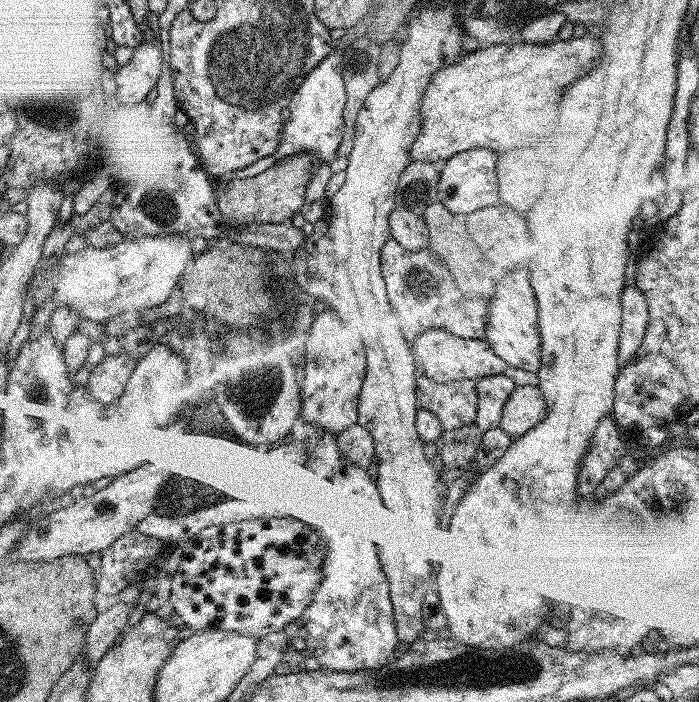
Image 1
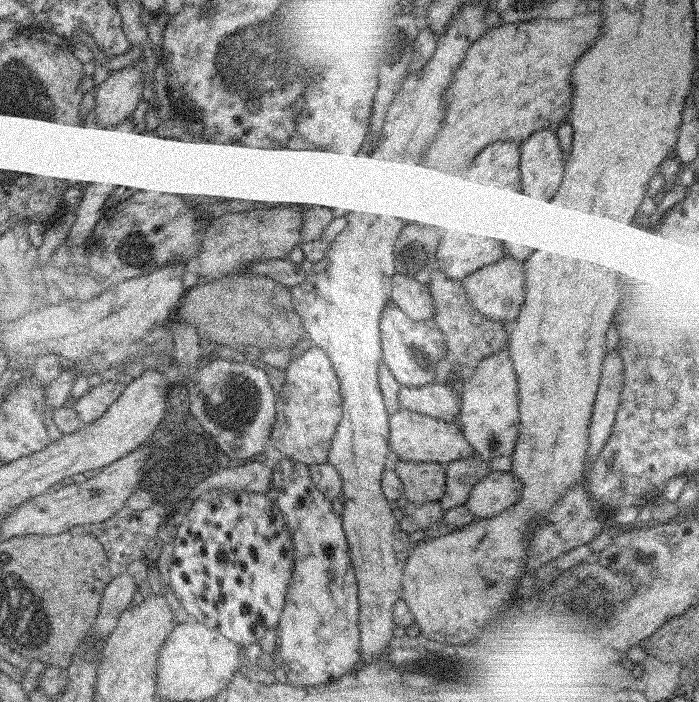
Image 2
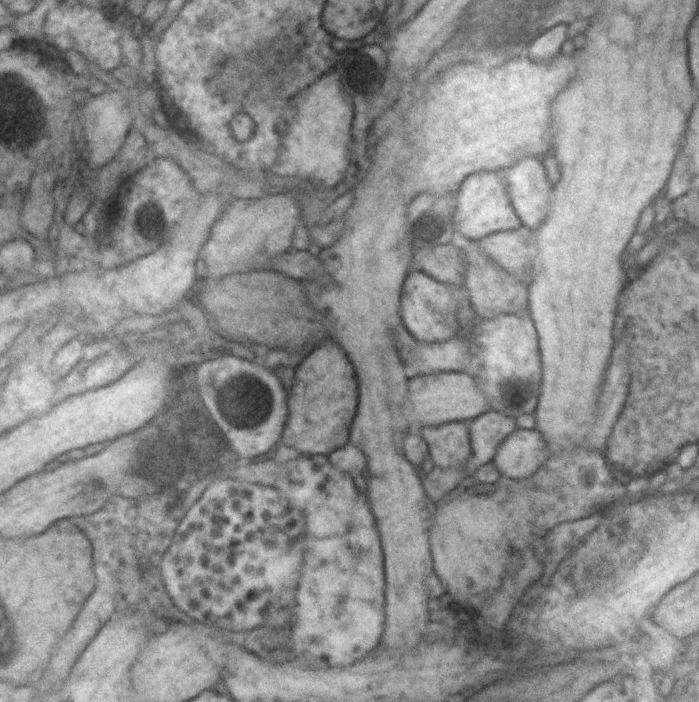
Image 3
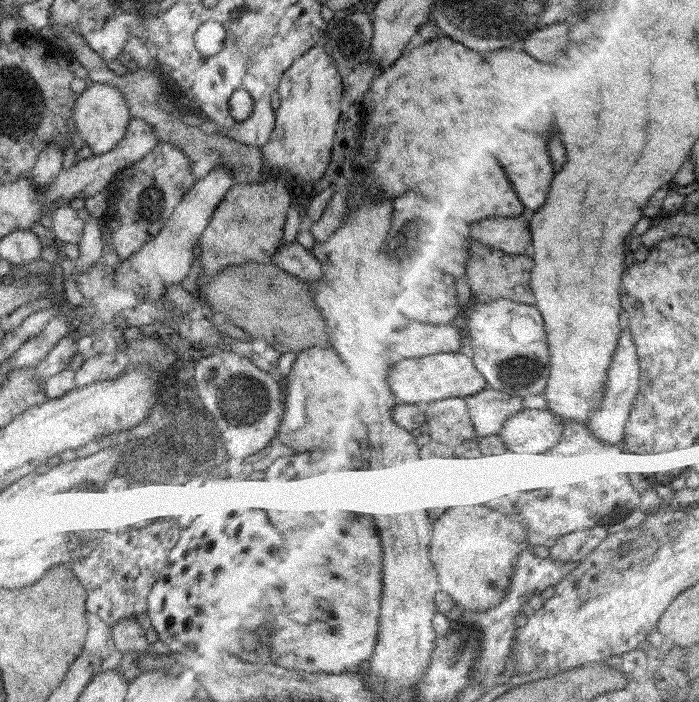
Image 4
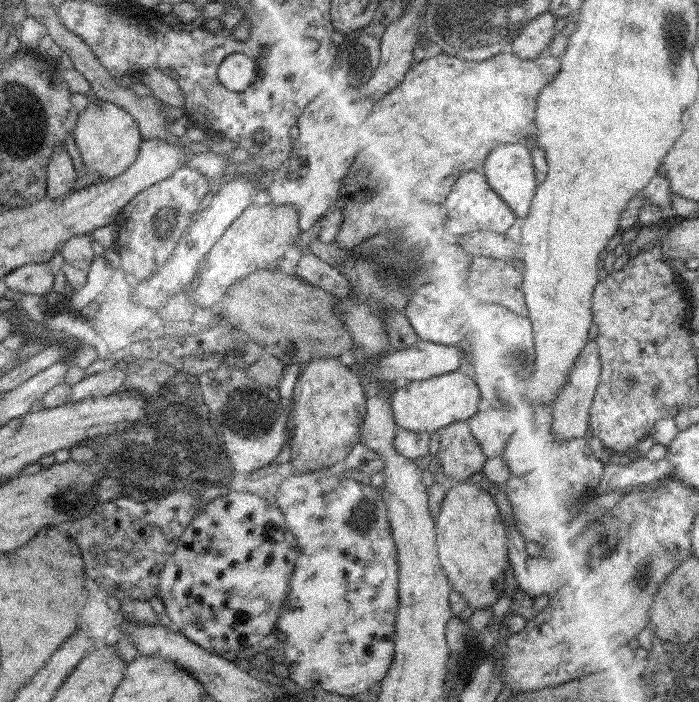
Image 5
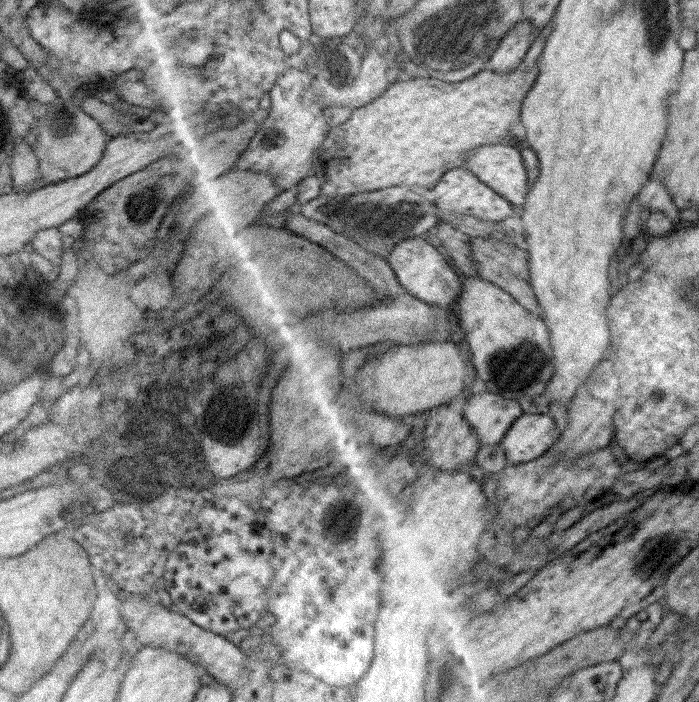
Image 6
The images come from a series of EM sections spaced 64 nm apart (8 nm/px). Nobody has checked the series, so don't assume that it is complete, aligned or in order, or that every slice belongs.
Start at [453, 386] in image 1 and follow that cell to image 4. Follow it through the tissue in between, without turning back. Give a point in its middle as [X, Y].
[448, 419]

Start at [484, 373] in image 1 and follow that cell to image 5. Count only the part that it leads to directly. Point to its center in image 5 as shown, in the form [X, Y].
[429, 405]

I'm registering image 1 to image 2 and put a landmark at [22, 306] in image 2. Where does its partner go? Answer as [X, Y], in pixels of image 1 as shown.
[34, 253]

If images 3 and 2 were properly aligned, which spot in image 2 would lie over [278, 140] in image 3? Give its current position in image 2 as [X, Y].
[289, 116]

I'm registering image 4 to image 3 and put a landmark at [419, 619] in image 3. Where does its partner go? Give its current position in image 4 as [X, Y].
[422, 634]

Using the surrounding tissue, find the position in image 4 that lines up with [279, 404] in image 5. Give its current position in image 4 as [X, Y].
[271, 394]

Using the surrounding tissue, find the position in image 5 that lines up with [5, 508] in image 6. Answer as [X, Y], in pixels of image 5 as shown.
[0, 497]

